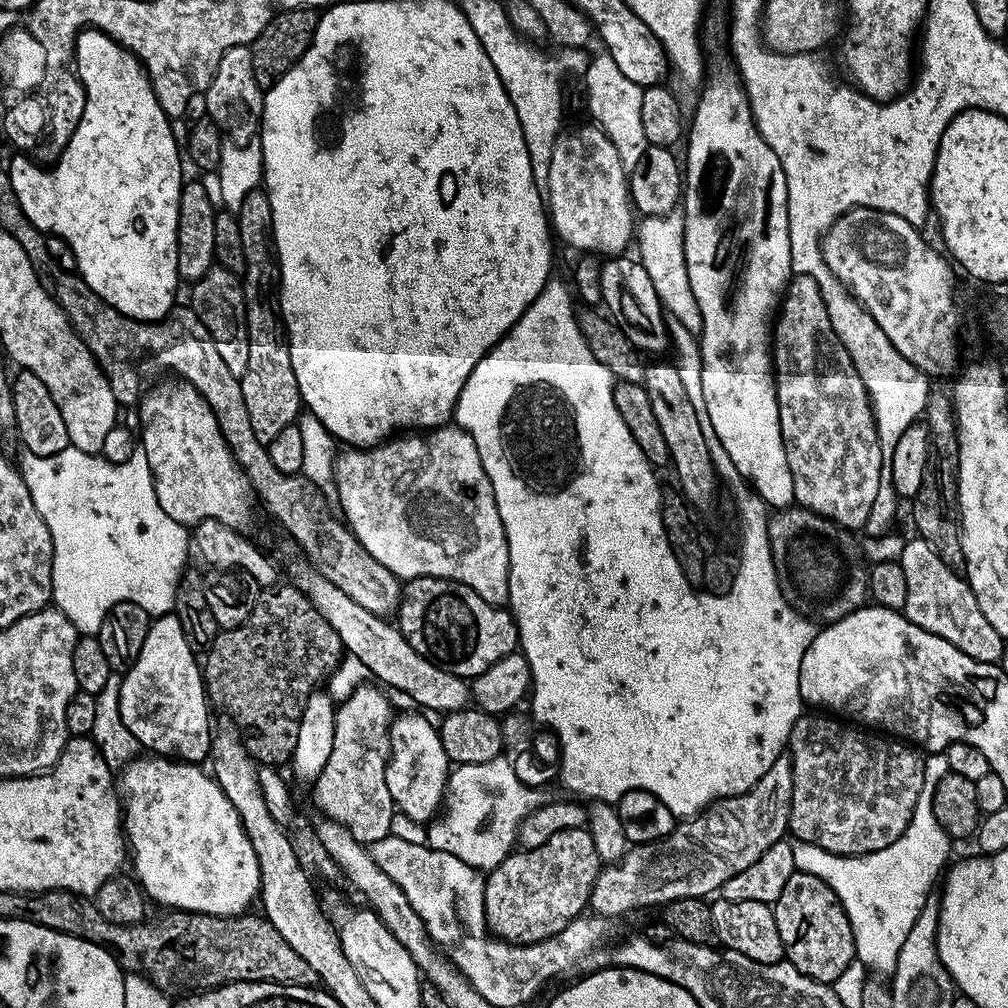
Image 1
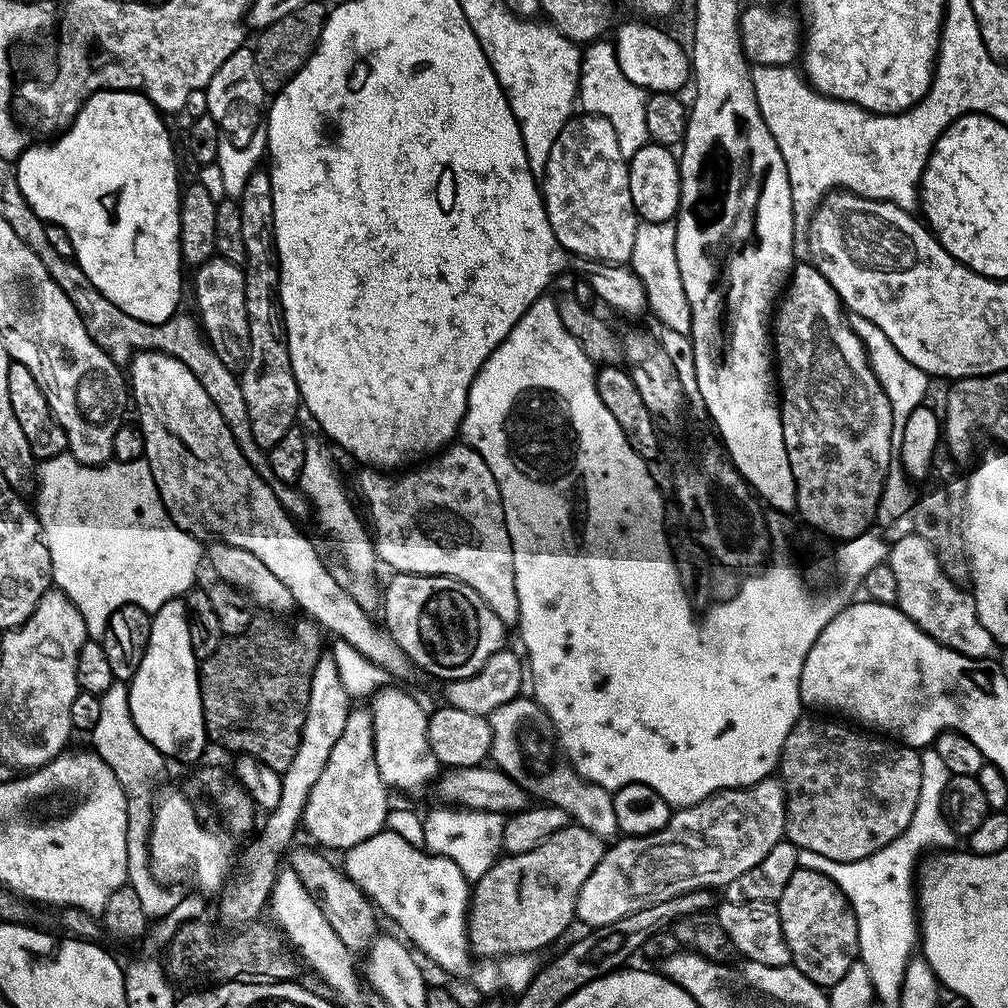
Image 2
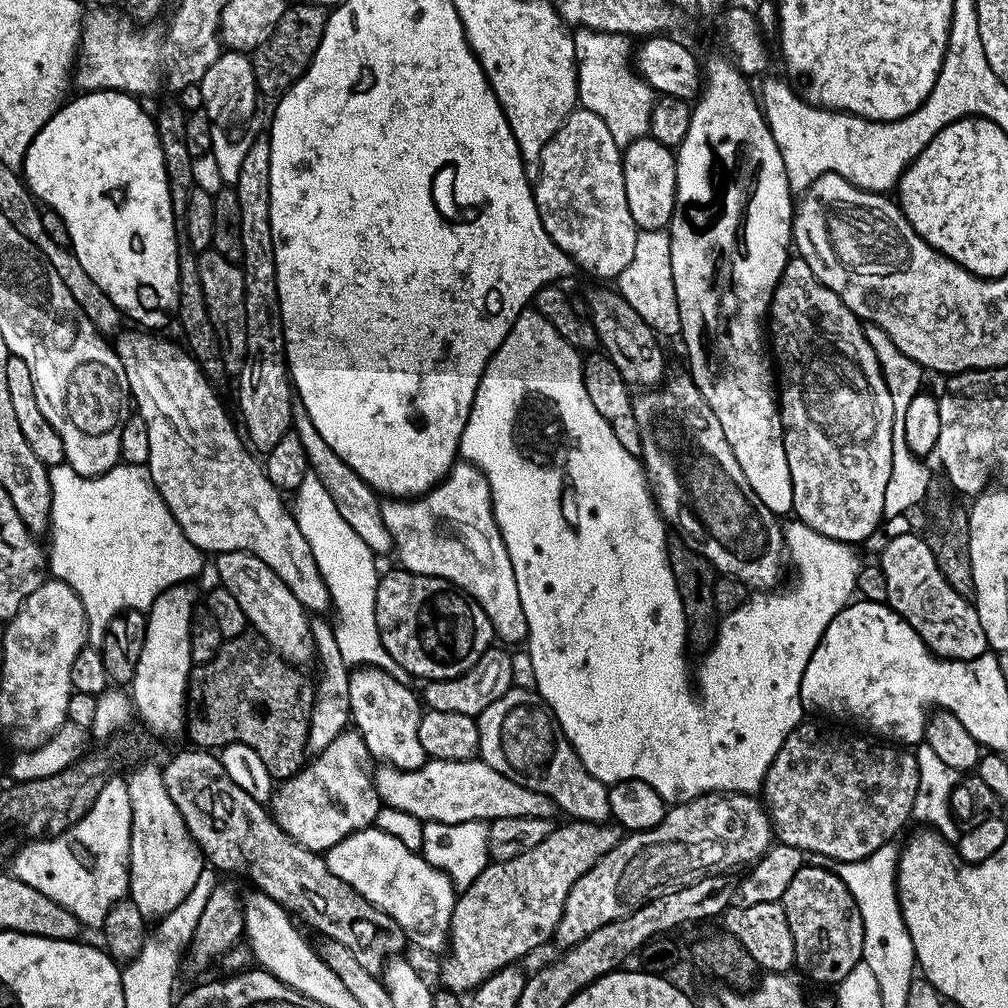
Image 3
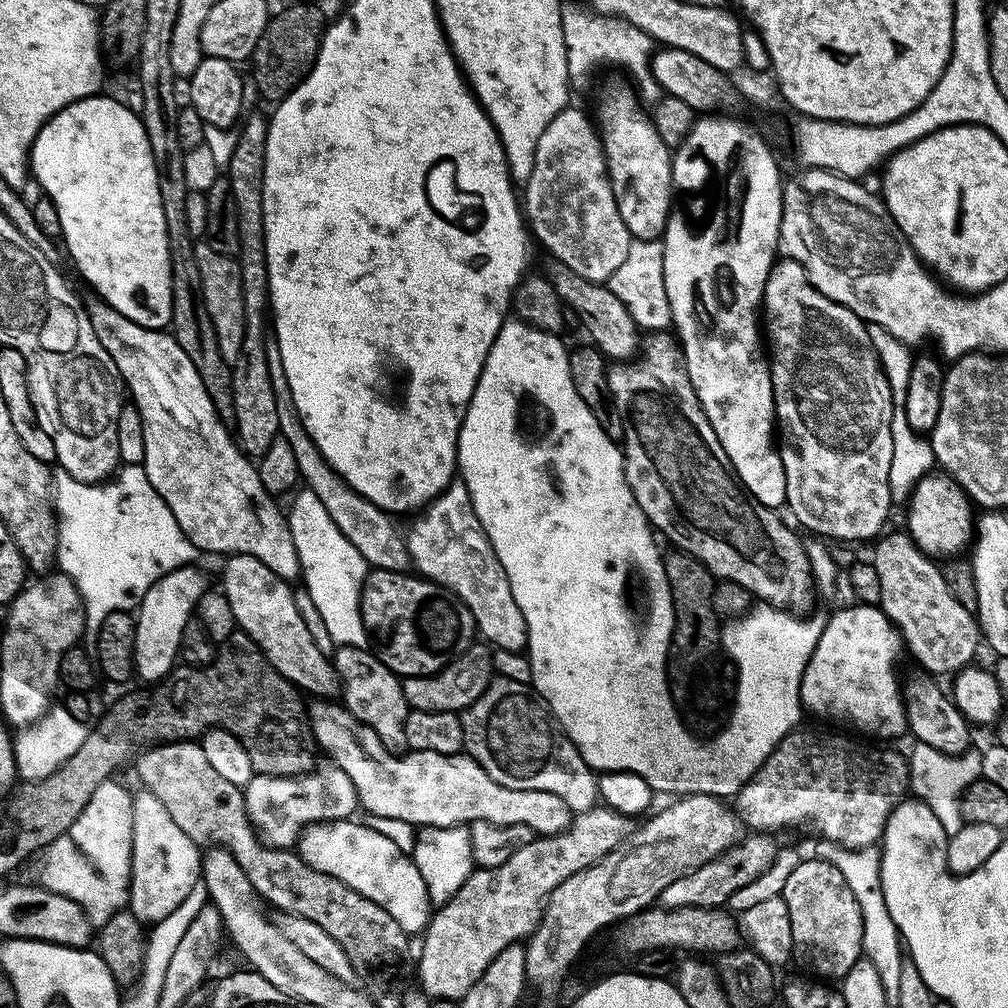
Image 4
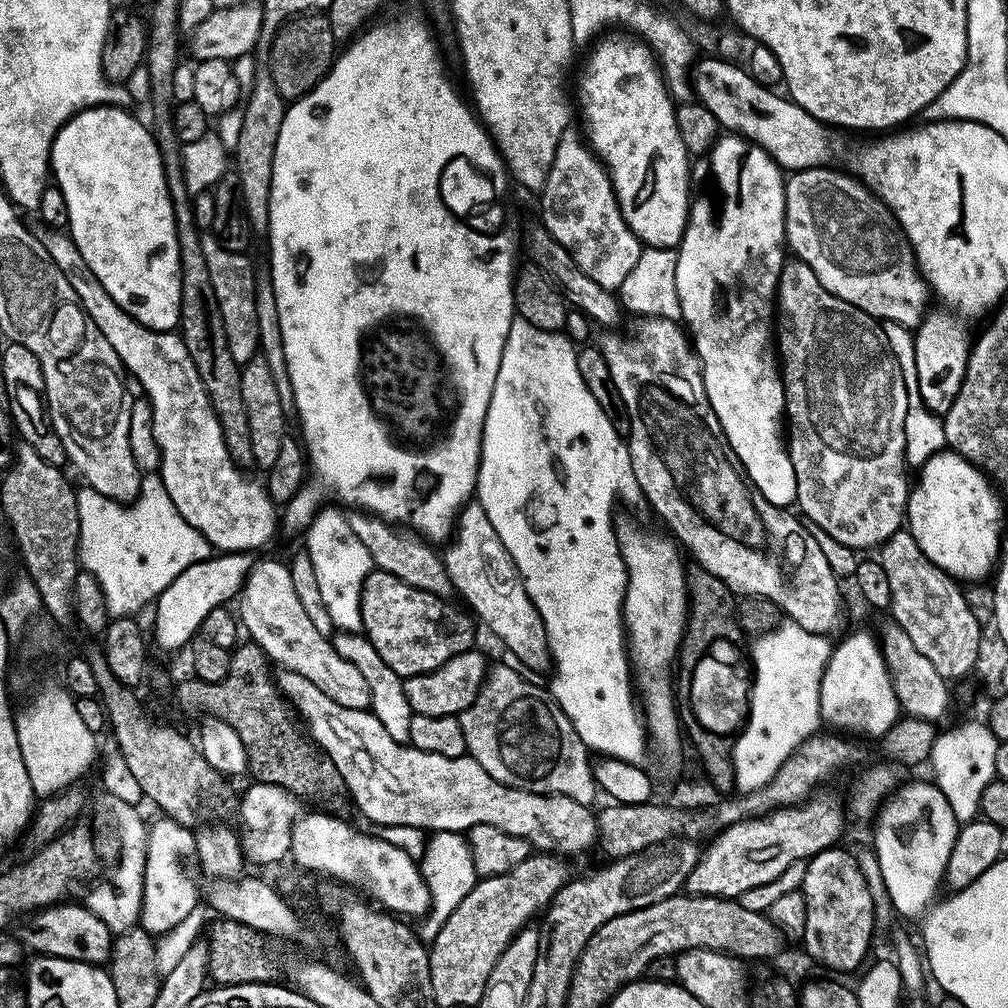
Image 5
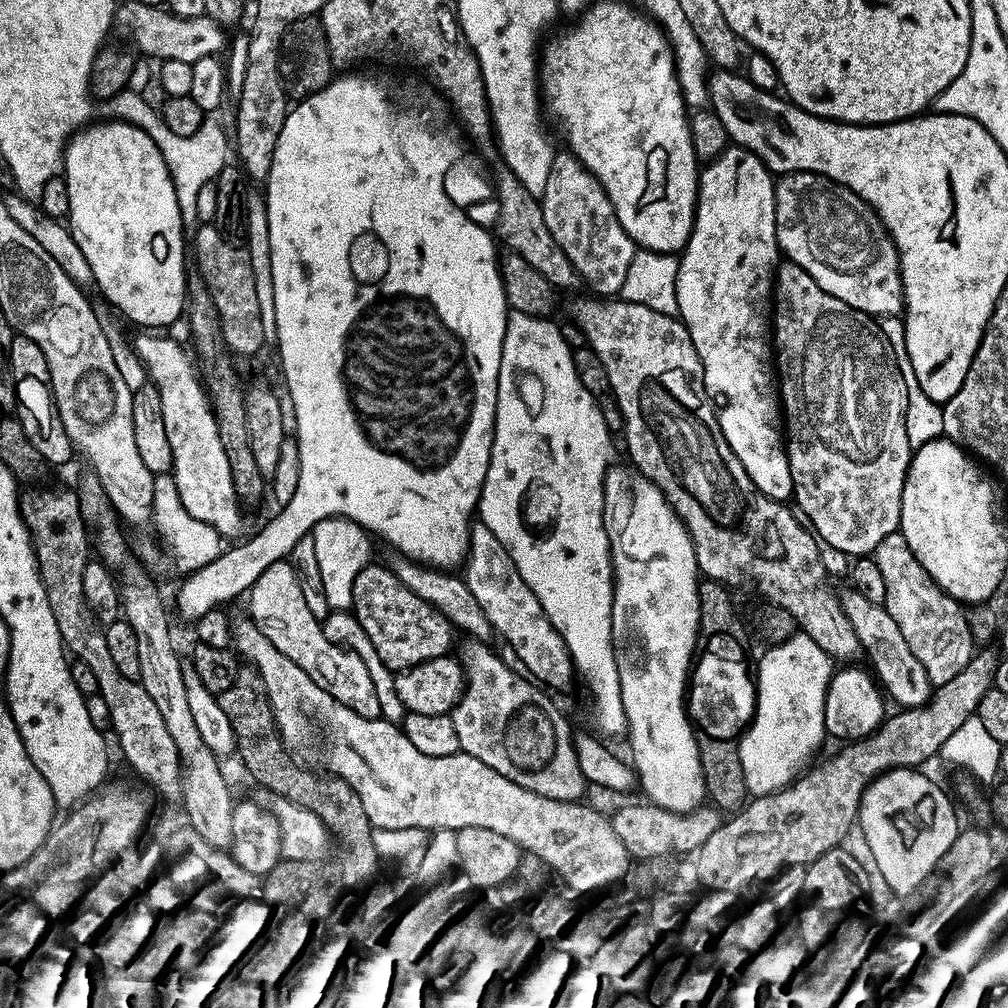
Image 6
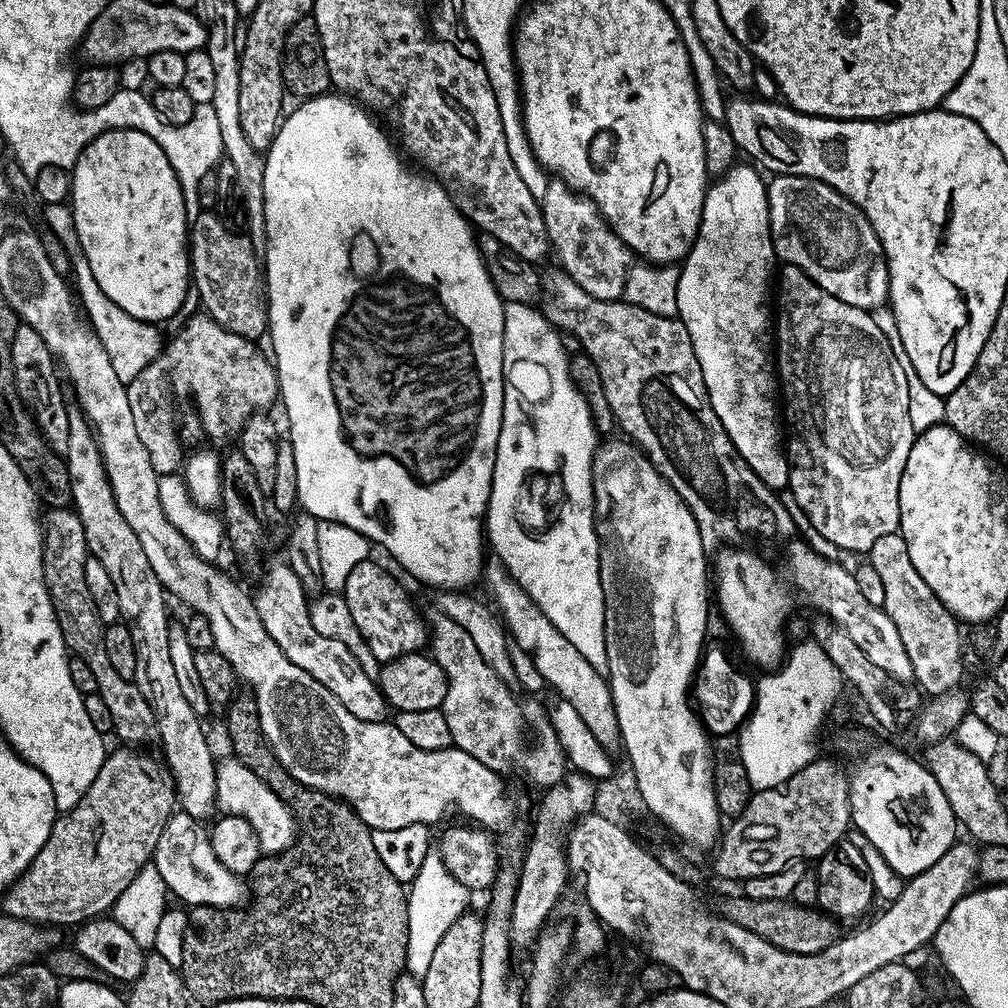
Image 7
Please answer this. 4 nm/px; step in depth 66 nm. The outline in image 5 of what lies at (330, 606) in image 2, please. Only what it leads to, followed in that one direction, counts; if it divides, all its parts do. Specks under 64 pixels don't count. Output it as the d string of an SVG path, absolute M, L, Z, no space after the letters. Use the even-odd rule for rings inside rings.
M40 226L40 229L35 229L34 235L40 245L48 251L48 256L56 263L58 270L62 270L62 274L70 282L70 286L76 292L76 297L80 300L80 305L84 308L84 313L94 322L94 326L98 326L106 342L110 342L114 354L118 354L127 375L134 376L137 382L144 387L144 392L148 395L145 396L147 403L152 406L152 429L160 446L158 475L185 522L194 530L198 530L201 536L205 536L213 549L221 553L247 552L252 554L255 553L255 548L270 543L272 535L276 532L276 524L278 528L277 505L273 504L272 499L268 497L268 489L261 481L259 484L256 480L247 480L246 477L240 476L244 474L228 453L228 447L222 438L222 426L206 394L202 378L186 350L184 339L175 331L159 332L142 326L142 322L126 314L122 306L118 306L118 302L114 302L114 298L106 294L102 282L94 278L90 266L86 266L86 258L82 258L78 246L67 231L51 226Z

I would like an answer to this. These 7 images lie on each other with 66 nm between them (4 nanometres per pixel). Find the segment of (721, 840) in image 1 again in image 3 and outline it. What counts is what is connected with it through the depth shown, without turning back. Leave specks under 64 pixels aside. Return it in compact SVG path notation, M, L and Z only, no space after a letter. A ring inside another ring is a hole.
M708 792L705 796L677 803L665 811L658 826L625 835L614 850L610 850L593 868L586 870L578 882L574 882L574 886L568 889L566 906L556 927L555 943L560 943L560 948L564 950L572 948L600 926L630 915L660 895L698 883L713 873L727 873L735 864L751 865L768 851L773 840L772 817L755 795L747 792Z

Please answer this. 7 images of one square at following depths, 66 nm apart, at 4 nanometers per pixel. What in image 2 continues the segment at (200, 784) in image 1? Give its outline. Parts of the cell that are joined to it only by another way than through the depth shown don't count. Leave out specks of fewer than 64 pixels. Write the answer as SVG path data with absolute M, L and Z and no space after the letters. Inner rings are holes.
M168 788L164 793L162 792L155 797L152 826L148 830L148 863L152 866L153 876L161 882L176 882L172 880L182 879L192 868L192 876L196 879L197 886L201 888L197 888L201 893L219 893L234 868L234 852L232 856L232 848L228 845L227 840L229 837L223 831L220 831L220 833L215 832L212 828L207 828L196 817L196 812L192 809L191 802L178 789Z

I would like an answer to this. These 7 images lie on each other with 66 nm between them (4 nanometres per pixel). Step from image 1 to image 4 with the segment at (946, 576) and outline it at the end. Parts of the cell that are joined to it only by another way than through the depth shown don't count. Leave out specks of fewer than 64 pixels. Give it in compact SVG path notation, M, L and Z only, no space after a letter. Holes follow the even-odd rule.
M889 531L881 535L875 541L876 553L870 556L870 562L878 570L878 576L882 582L882 598L879 607L892 619L893 624L900 629L901 637L912 647L914 655L920 659L921 664L926 668L927 673L952 672L959 673L961 668L969 667L972 660L982 648L982 633L974 612L967 609L952 593L951 586L946 582L941 565L933 557L916 545L907 531Z

